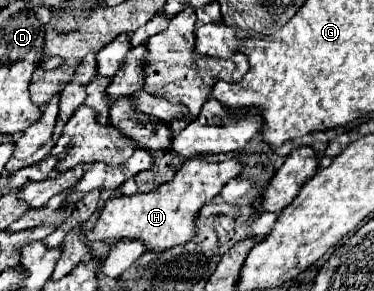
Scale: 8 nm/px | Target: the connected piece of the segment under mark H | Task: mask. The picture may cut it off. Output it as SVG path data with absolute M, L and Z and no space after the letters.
M189 158L177 170L171 182L159 186L147 194L133 196L113 196L101 208L97 224L85 234L87 240L95 242L117 242L117 240L141 240L147 252L163 252L173 246L189 242L195 234L195 218L205 202L211 202L221 186L227 180L237 178L241 172L241 162L237 158L229 158L225 162L207 162L205 158Z

